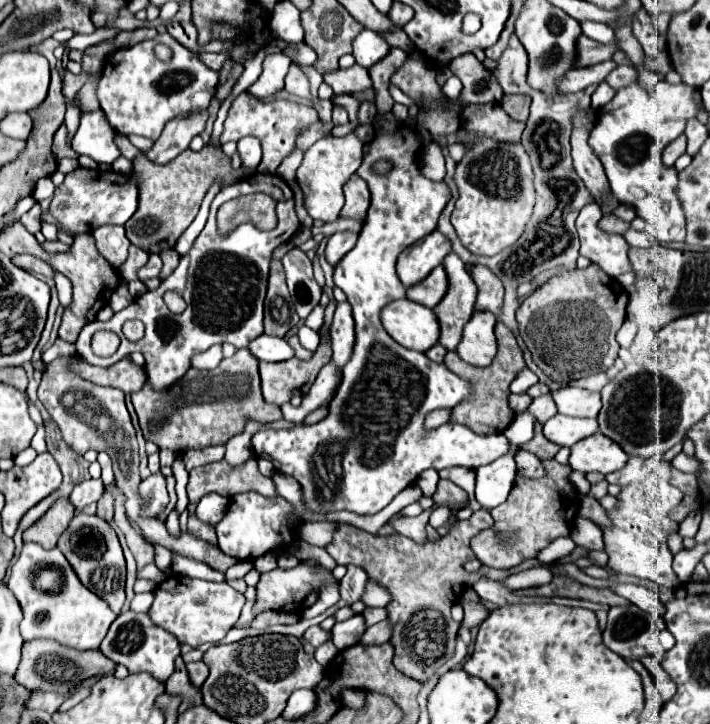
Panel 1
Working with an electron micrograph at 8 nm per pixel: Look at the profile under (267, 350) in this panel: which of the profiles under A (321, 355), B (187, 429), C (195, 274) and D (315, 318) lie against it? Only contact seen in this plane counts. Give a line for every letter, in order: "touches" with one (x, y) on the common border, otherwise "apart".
A: touches (276, 361)
B: touches (252, 354)
C: touches (253, 339)
D: apart

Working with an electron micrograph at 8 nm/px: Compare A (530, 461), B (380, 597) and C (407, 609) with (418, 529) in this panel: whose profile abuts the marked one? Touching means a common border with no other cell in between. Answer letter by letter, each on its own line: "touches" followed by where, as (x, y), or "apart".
A: apart
B: apart
C: touches (411, 538)

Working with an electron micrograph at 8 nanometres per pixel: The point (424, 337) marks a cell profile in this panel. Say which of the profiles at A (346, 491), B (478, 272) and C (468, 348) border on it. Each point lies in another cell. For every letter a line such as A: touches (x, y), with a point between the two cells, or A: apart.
A: touches (389, 334)
B: apart
C: apart

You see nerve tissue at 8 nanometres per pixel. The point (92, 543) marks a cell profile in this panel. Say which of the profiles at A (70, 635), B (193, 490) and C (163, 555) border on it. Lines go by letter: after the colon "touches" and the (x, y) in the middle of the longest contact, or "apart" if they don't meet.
A: touches (83, 583)
B: apart
C: apart

